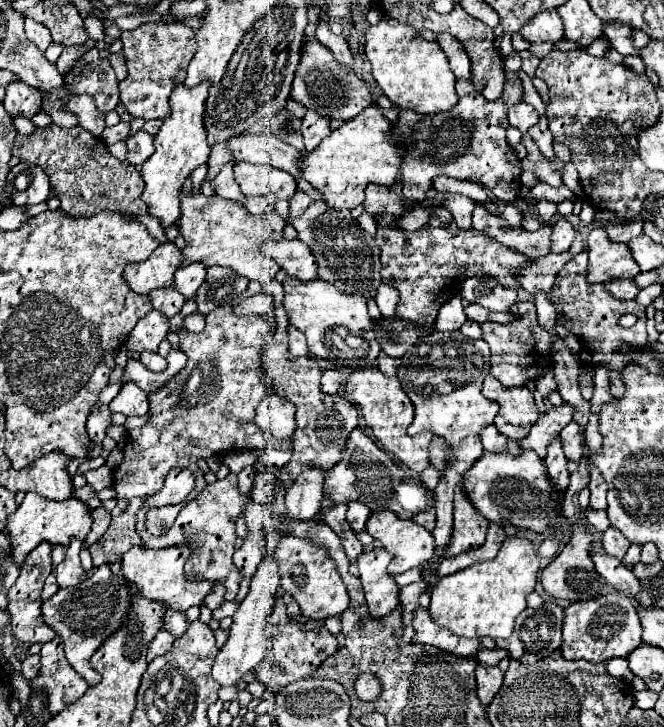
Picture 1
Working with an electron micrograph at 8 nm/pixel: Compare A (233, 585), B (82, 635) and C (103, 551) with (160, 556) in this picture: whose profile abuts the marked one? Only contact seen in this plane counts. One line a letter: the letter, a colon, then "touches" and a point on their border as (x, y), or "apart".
A: touches (185, 561)
B: touches (126, 578)
C: touches (128, 550)

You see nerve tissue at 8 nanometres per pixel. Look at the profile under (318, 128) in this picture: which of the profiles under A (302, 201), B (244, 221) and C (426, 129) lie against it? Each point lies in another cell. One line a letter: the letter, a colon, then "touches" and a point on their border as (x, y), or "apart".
A: apart
B: apart
C: apart

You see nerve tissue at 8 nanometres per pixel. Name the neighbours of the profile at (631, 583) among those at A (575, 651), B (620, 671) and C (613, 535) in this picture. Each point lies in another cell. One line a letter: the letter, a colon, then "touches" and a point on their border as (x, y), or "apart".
A: touches (623, 593)
B: apart
C: touches (609, 553)

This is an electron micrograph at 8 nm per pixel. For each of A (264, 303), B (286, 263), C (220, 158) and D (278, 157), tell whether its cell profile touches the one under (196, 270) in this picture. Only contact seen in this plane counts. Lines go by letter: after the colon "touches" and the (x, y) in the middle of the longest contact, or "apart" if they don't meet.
A: apart
B: apart
C: apart
D: apart

